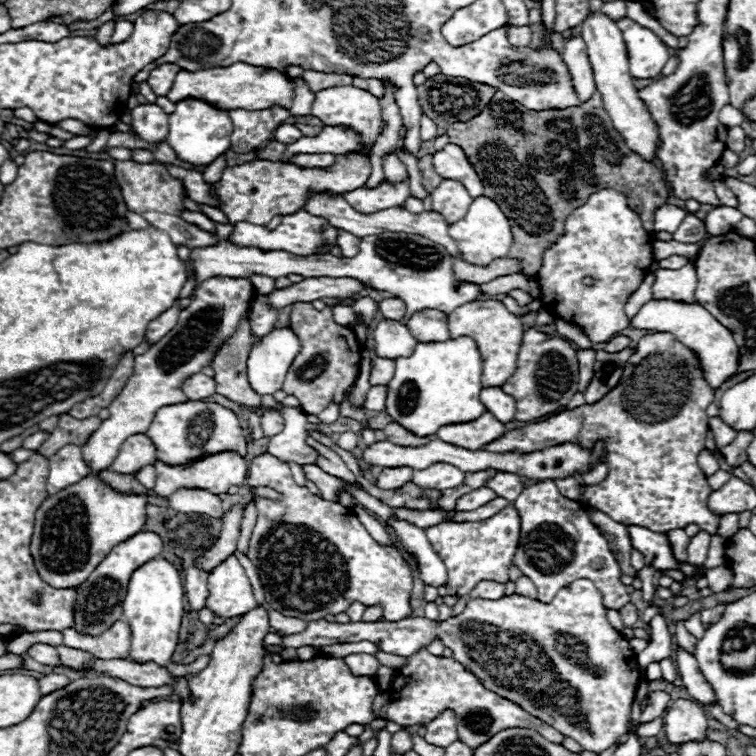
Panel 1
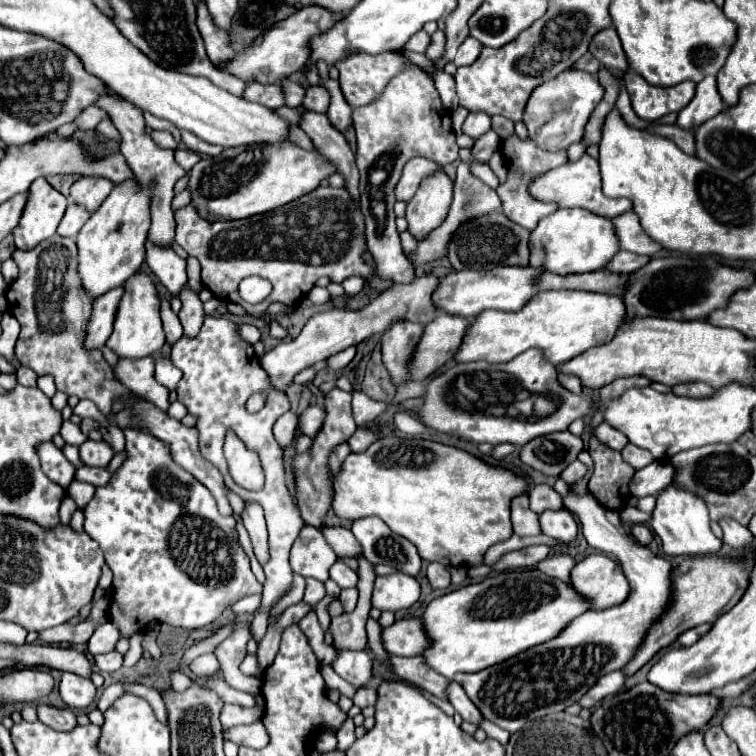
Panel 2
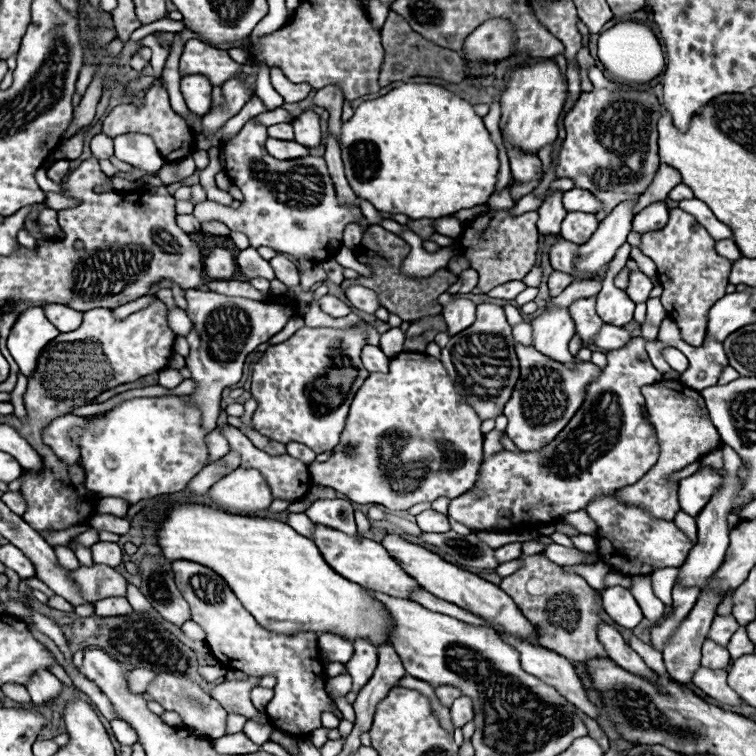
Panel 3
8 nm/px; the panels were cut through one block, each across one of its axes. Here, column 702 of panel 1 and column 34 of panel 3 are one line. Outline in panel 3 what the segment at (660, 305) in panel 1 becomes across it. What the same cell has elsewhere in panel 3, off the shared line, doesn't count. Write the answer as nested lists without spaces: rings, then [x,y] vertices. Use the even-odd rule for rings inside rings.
[[[42,308],[26,310],[18,318],[8,336],[8,350],[26,378],[32,378],[40,352],[56,334],[60,332],[46,320]]]

